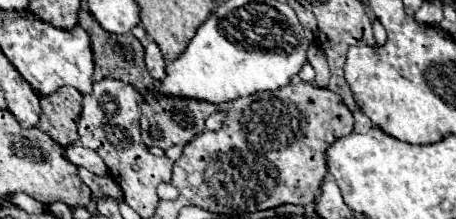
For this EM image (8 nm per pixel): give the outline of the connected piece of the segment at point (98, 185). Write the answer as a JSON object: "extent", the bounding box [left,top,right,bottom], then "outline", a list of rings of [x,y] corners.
{"extent":[78,167,124,201],"outline":[[[78,167],[78,175],[80,175],[80,179],[92,189],[92,195],[94,195],[94,197],[106,197],[106,195],[110,195],[110,197],[114,197],[114,199],[118,199],[118,201],[124,199],[120,185],[118,185],[110,175],[108,175],[108,177],[96,177],[94,173],[90,173],[90,171],[84,169],[84,167]]]}

